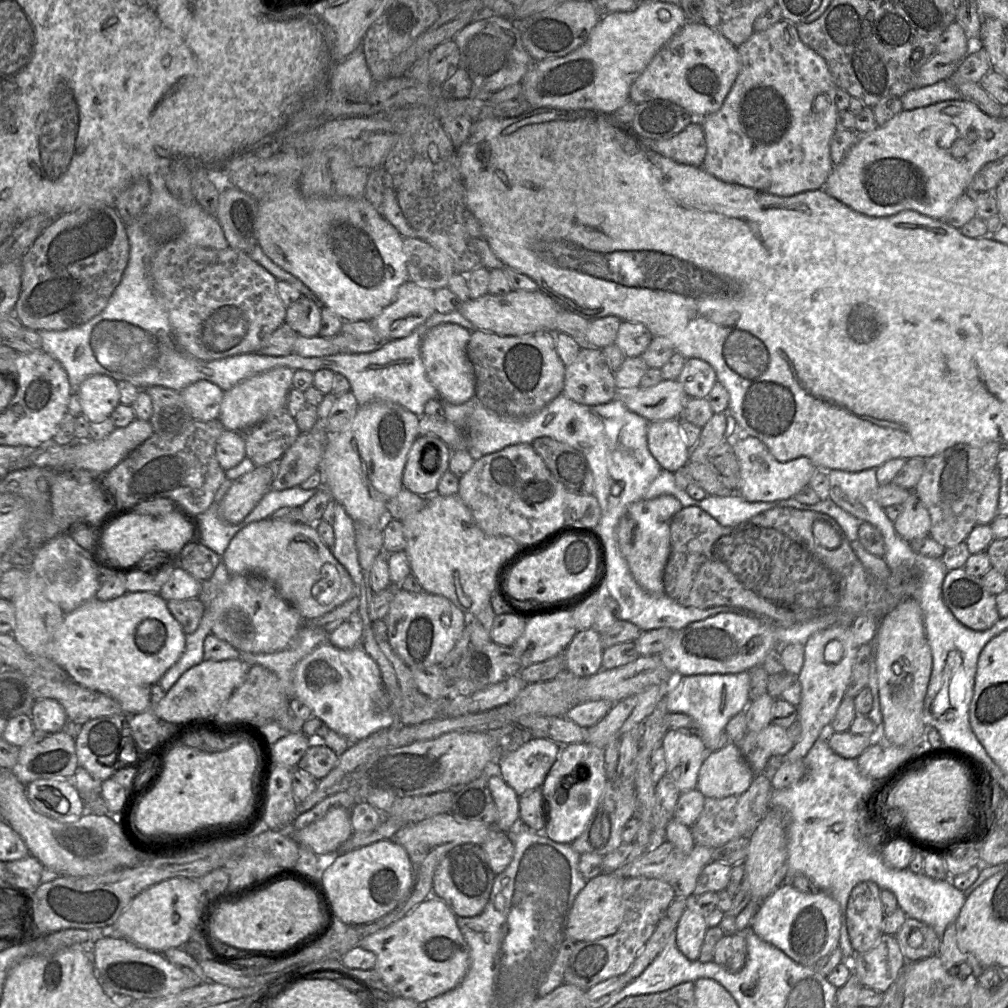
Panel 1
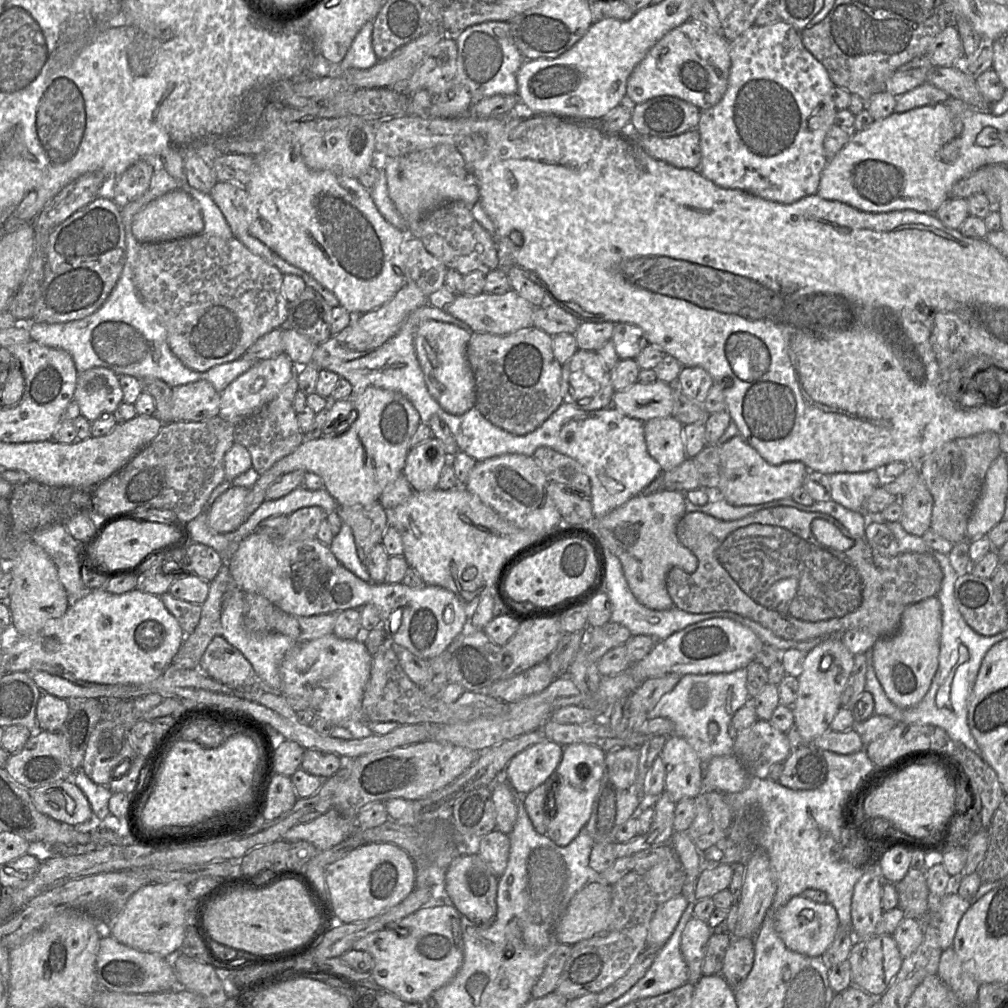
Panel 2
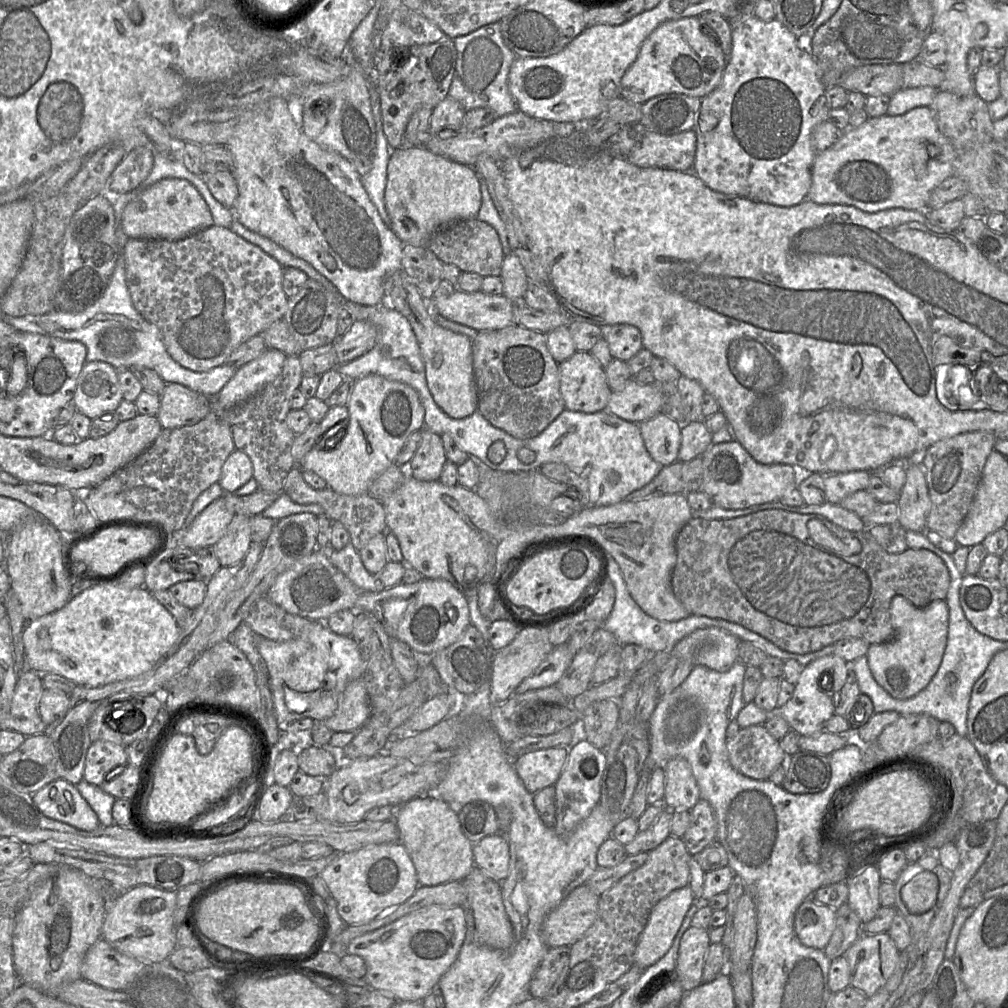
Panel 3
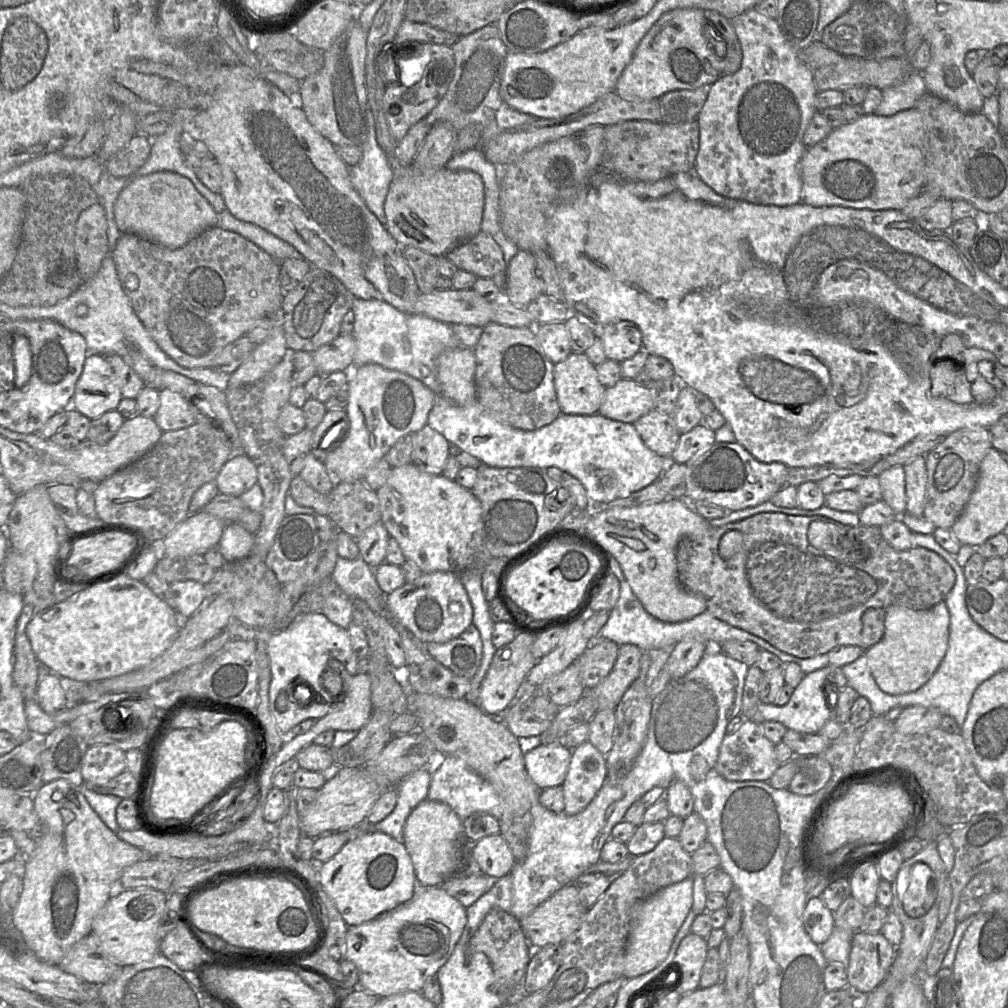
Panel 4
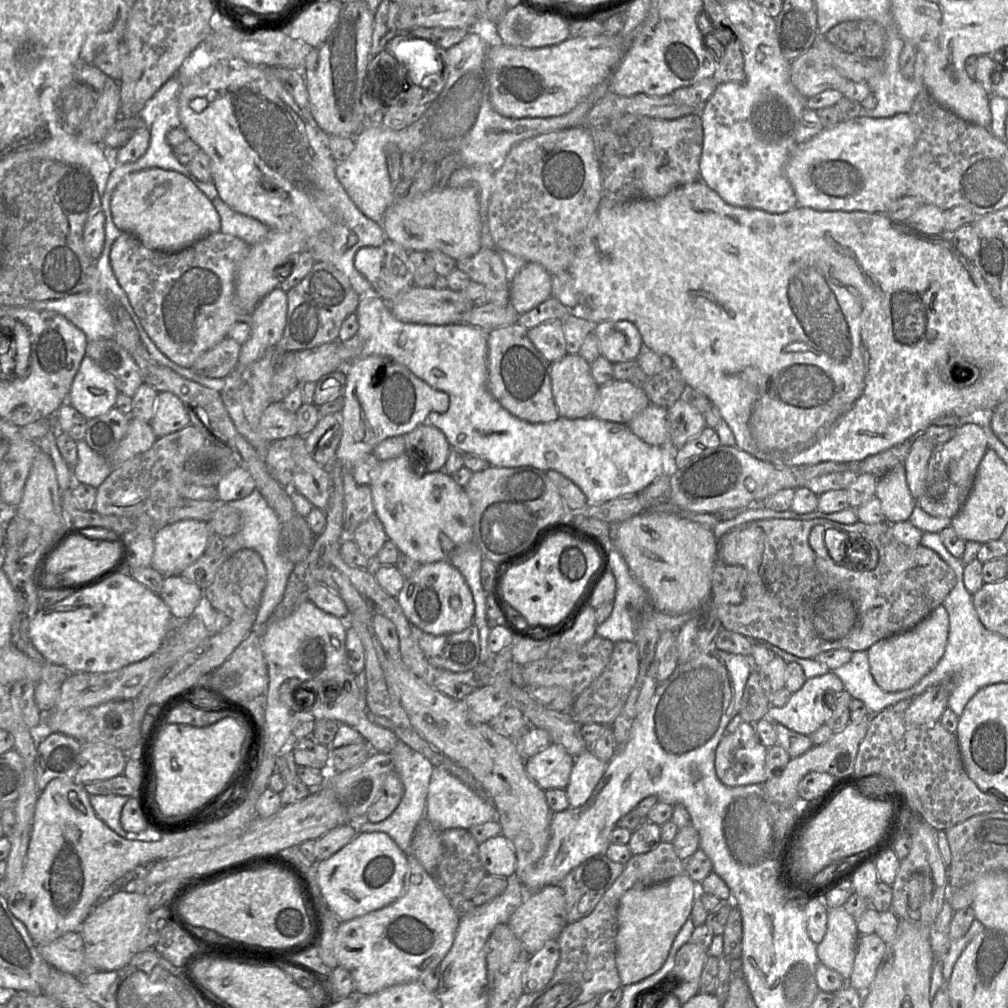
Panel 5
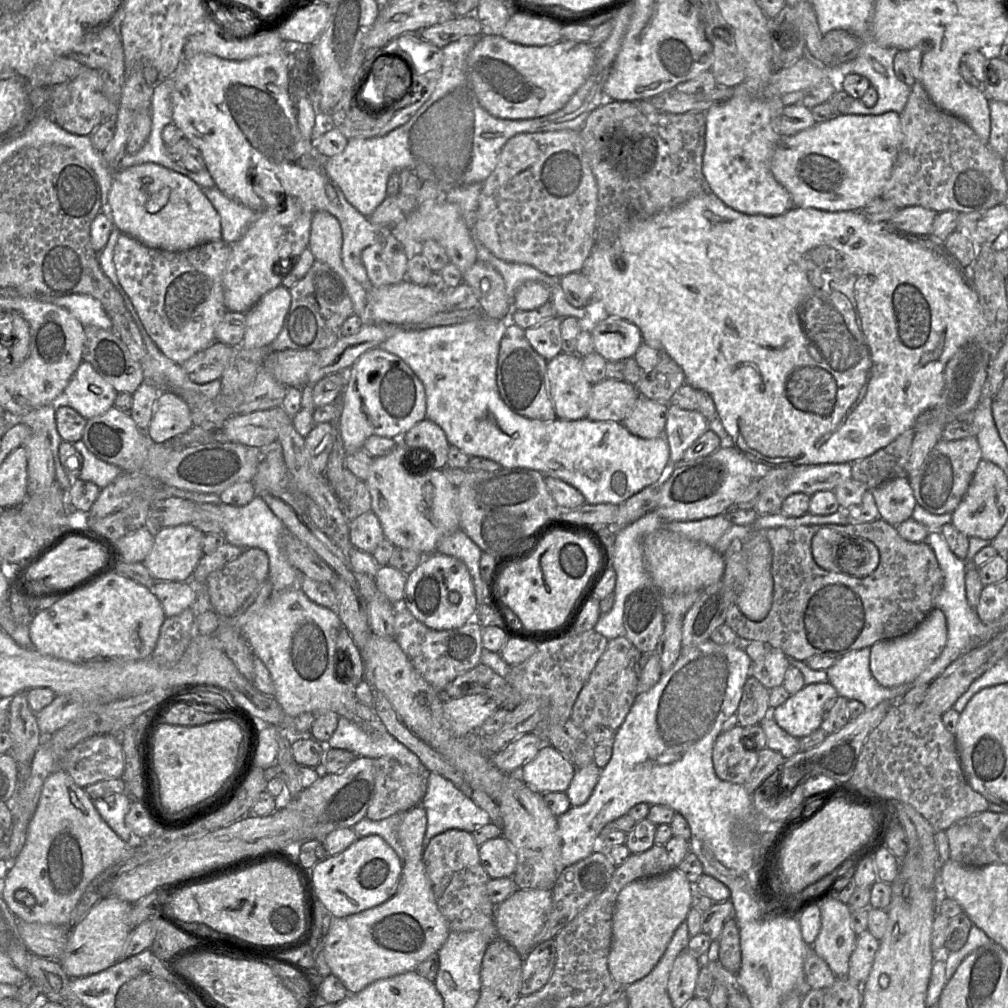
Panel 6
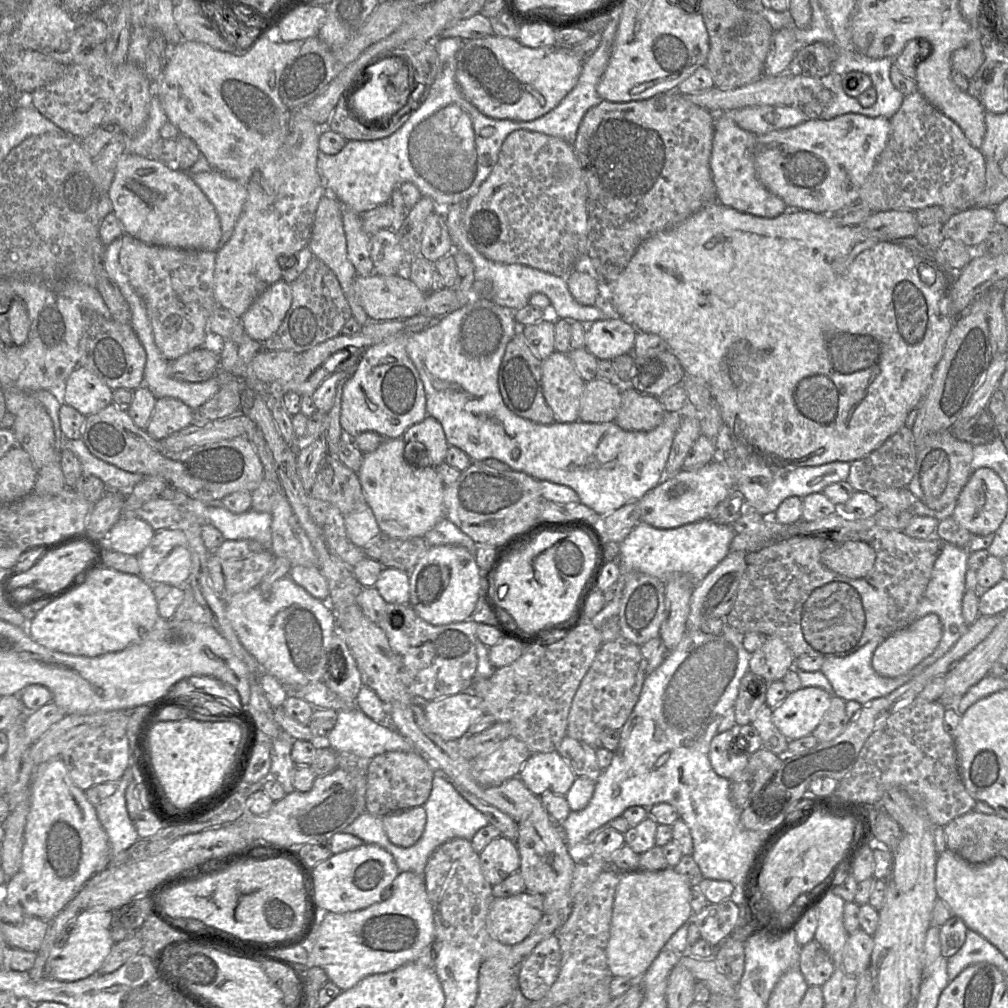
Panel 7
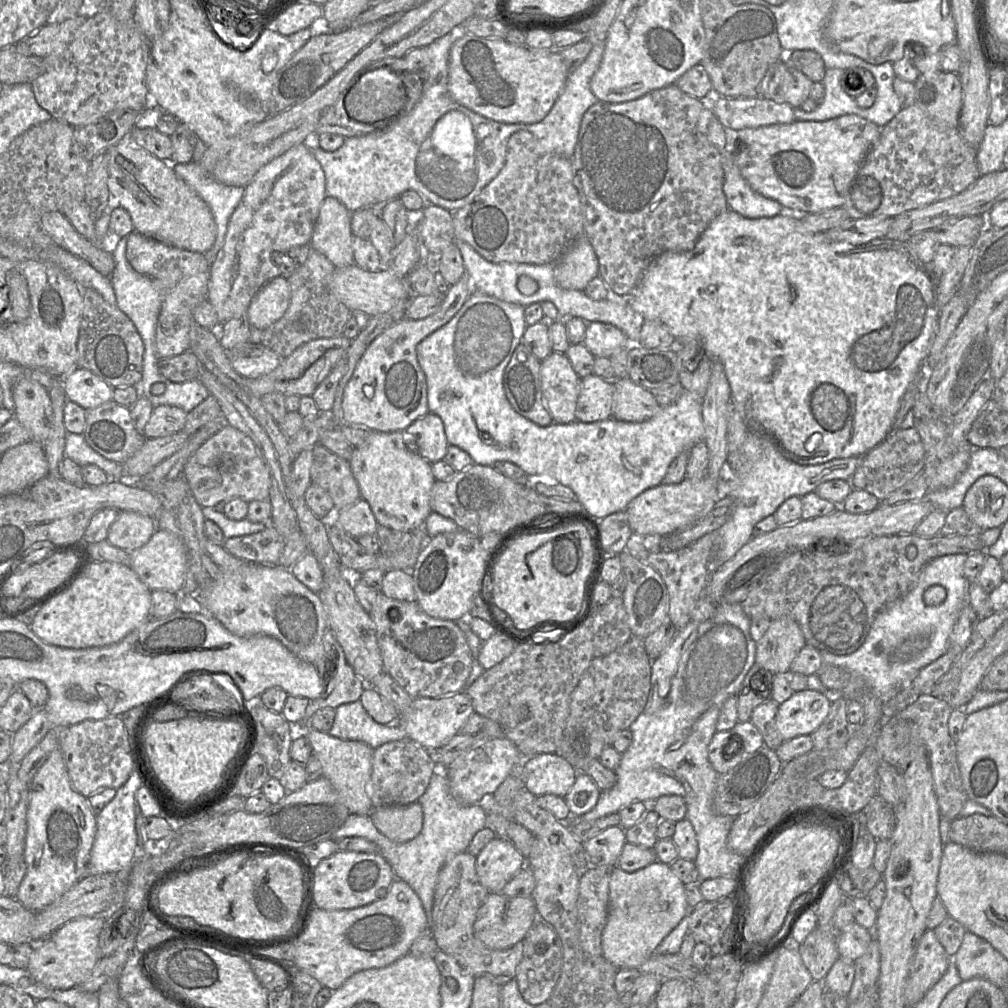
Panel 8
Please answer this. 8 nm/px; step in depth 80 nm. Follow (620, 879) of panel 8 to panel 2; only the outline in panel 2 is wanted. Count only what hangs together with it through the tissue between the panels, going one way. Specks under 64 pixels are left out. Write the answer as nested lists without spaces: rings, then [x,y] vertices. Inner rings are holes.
[[[679,894],[659,906],[650,923],[647,946],[662,948],[667,943],[688,904]]]

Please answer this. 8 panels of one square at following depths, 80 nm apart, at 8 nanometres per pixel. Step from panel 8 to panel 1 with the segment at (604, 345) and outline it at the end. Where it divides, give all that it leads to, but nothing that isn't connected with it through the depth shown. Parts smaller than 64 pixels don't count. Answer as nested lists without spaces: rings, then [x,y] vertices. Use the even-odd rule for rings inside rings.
[[[622,321],[615,344],[627,358],[643,354],[653,339],[649,329],[641,323]]]

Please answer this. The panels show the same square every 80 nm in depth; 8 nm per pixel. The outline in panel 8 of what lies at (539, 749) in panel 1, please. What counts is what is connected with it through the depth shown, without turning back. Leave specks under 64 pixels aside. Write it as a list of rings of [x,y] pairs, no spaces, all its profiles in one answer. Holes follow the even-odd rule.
[[[542,753],[524,759],[525,786],[537,797],[566,797],[579,773],[573,764],[558,754]]]

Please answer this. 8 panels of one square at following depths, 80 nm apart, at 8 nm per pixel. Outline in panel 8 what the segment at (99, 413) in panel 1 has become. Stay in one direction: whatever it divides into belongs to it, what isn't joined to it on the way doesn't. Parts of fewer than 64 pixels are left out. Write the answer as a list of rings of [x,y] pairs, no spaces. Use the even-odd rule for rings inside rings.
[[[75,367],[62,381],[67,399],[85,410],[113,400],[114,388],[85,368]]]

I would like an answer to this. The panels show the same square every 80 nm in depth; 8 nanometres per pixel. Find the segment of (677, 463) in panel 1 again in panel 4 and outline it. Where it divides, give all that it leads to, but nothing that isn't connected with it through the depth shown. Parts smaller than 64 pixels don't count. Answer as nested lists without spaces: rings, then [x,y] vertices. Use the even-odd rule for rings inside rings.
[[[653,409],[633,425],[644,444],[669,461],[681,435],[672,415]]]

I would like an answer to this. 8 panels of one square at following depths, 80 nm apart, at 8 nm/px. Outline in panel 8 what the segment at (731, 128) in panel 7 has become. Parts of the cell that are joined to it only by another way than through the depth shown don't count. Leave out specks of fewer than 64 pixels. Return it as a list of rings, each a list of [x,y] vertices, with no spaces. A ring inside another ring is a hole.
[[[725,151],[722,166],[723,191],[729,209],[746,218],[773,217],[784,213],[785,210],[779,202],[761,195],[750,187],[730,151]]]

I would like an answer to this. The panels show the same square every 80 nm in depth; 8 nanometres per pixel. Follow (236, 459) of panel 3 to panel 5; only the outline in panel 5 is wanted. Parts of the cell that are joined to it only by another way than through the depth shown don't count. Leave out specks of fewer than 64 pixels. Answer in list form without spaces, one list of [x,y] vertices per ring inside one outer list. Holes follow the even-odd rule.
[[[242,465],[230,471],[215,486],[218,493],[217,500],[224,503],[243,499],[250,495],[255,488],[254,479]]]

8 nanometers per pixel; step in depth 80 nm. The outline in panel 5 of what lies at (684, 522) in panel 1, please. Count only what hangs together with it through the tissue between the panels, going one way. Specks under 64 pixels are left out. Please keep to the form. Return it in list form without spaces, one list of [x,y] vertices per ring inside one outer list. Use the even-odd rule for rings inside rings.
[[[771,518],[753,520],[736,526],[721,536],[717,541],[717,551],[711,577],[710,600],[716,608],[717,615],[722,623],[722,628],[742,634],[750,640],[768,642],[799,658],[814,658],[818,654],[828,650],[848,649],[852,652],[867,651],[880,640],[912,630],[937,608],[937,606],[943,603],[955,584],[956,576],[954,571],[939,557],[939,555],[937,555],[937,553],[923,545],[908,547],[902,544],[894,537],[891,524],[887,521],[876,524],[866,524],[858,520],[853,524],[844,524],[836,521],[831,522],[824,518],[815,518],[811,520]],[[816,525],[822,525],[825,528],[834,528],[840,532],[845,532],[839,530],[839,527],[842,527],[846,532],[853,533],[854,538],[863,538],[871,542],[879,553],[878,563],[875,568],[867,571],[855,571],[844,567],[848,566],[848,564],[843,562],[842,559],[830,558],[830,560],[826,560],[818,556],[809,545],[810,531]]]

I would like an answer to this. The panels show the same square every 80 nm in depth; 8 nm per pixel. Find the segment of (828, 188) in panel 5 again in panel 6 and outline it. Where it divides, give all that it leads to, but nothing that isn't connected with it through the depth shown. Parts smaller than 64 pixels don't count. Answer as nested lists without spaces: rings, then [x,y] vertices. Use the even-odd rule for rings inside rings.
[[[887,112],[880,115],[836,115],[828,121],[793,136],[782,137],[771,160],[775,179],[790,193],[793,206],[823,211],[860,210],[876,198],[881,198],[903,139],[900,115]]]

